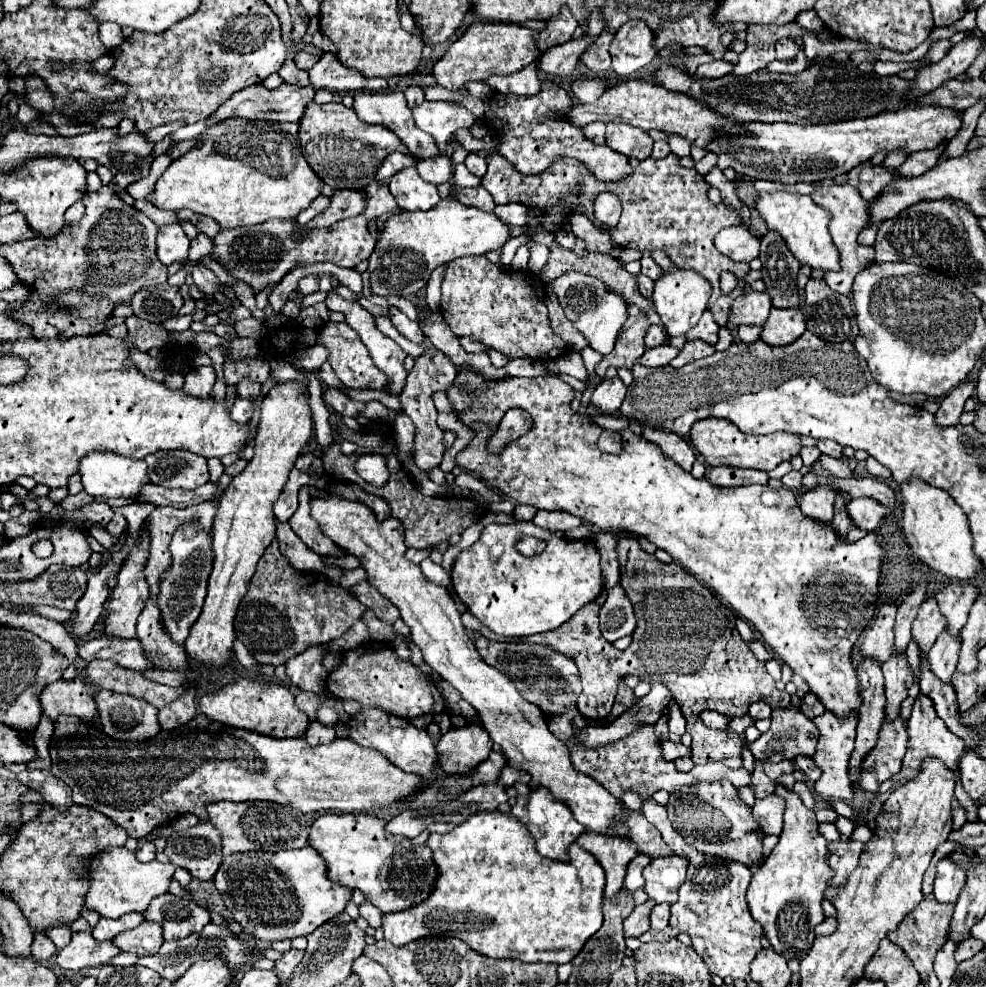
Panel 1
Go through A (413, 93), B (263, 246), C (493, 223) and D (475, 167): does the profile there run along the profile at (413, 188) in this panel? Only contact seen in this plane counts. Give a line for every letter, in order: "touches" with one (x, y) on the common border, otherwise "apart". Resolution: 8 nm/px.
A: apart
B: touches (393, 197)
C: touches (424, 209)
D: apart

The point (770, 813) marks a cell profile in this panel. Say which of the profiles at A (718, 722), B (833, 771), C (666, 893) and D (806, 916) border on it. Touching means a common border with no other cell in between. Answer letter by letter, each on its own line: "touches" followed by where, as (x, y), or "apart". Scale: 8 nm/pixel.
A: apart
B: apart
C: apart
D: touches (784, 810)

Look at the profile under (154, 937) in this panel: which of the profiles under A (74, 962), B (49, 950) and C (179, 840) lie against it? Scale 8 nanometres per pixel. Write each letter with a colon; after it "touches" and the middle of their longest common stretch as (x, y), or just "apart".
A: touches (116, 945)
B: apart
C: apart

